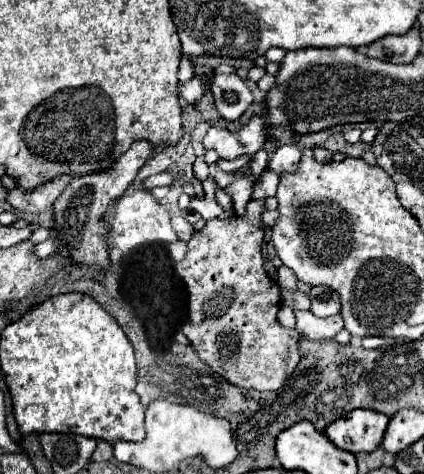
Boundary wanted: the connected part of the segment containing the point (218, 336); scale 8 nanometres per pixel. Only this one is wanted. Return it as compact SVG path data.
M250 200L244 218L206 222L200 232L192 234L188 252L176 266L188 290L184 336L216 374L246 390L278 390L300 360L296 330L280 326L276 320L280 288L268 278L262 262L262 212L264 202Z

